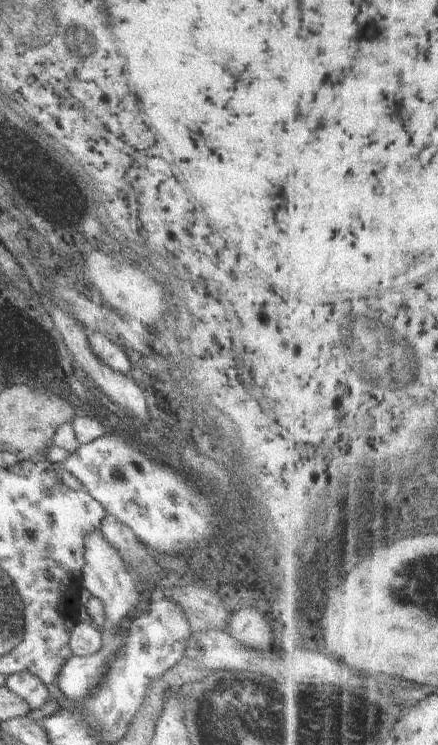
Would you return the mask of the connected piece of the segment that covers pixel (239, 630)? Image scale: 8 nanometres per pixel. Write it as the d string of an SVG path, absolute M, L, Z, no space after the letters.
M244 608L236 612L230 620L230 630L227 631L230 636L238 638L248 648L262 650L262 648L270 648L272 644L270 626L264 620L264 616L254 608Z

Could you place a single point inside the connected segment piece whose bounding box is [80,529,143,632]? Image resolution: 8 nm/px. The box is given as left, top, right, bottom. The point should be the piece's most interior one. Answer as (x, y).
(105, 576)

